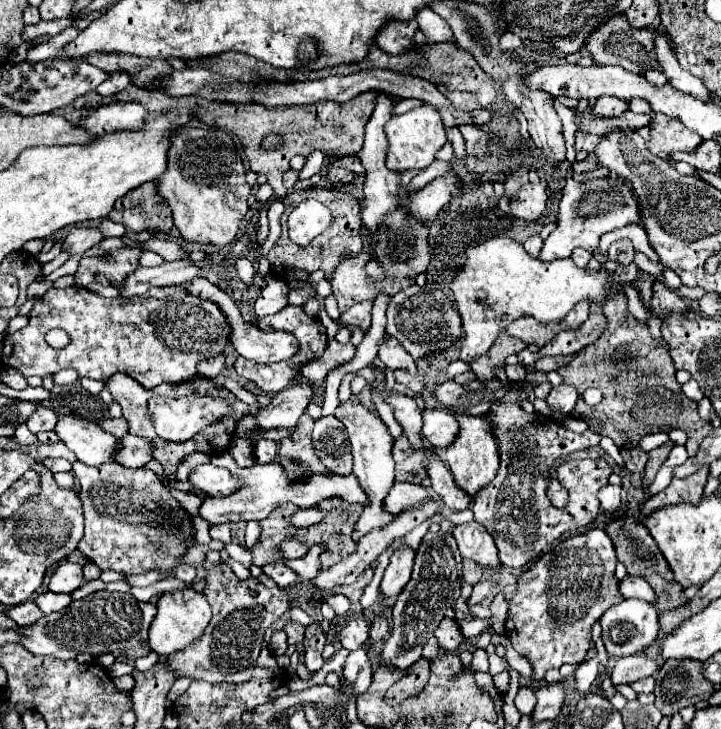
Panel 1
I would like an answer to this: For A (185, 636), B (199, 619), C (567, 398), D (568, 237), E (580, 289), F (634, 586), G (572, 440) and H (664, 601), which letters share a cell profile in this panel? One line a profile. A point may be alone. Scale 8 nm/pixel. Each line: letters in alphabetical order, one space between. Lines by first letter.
A B
C
D
E
F
G
H

